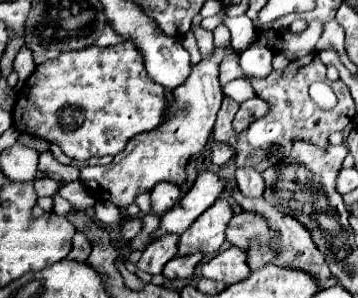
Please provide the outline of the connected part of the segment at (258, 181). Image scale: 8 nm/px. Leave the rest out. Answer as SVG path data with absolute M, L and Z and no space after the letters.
M237 168L235 180L237 180L239 190L241 190L245 196L249 196L249 198L253 198L253 196L263 196L265 184L263 184L261 174L255 172L255 168Z

